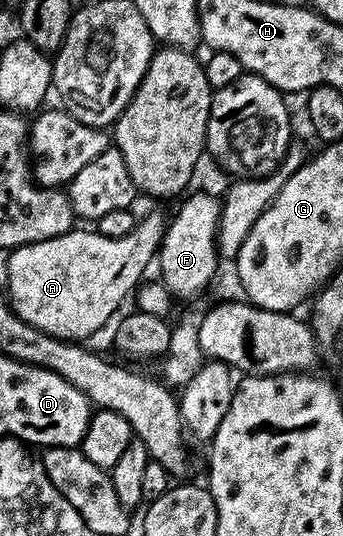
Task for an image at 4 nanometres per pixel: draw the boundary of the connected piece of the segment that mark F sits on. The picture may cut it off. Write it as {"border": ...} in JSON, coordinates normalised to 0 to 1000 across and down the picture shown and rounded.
{"border":[[[615,360],[536,366],[522,392],[487,416],[487,435],[464,455],[458,474],[461,515],[501,556],[569,554],[627,517],[627,500],[644,489],[633,463],[638,446],[638,392],[644,375]]]}

